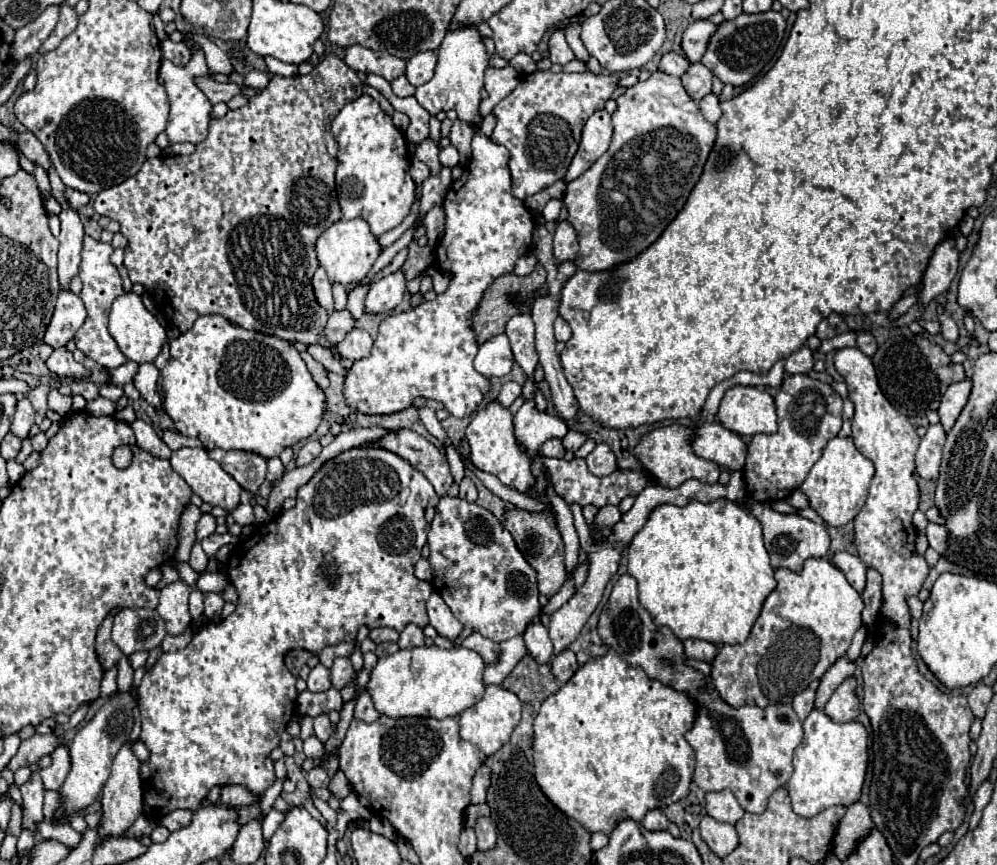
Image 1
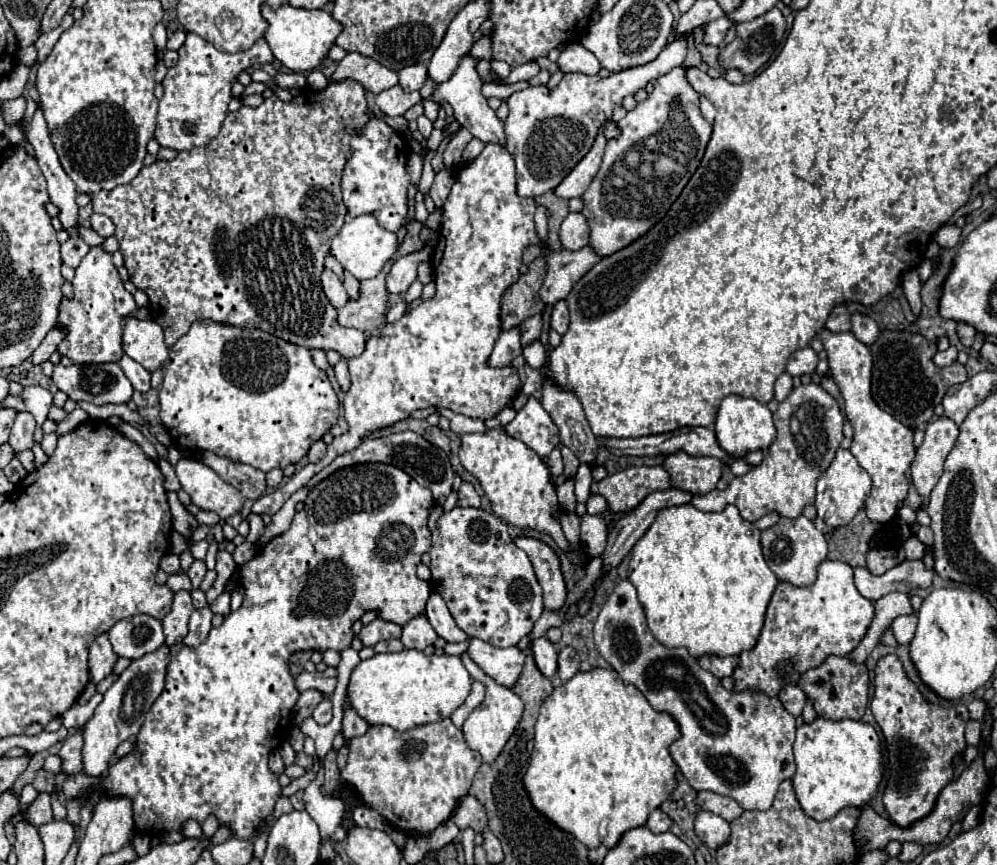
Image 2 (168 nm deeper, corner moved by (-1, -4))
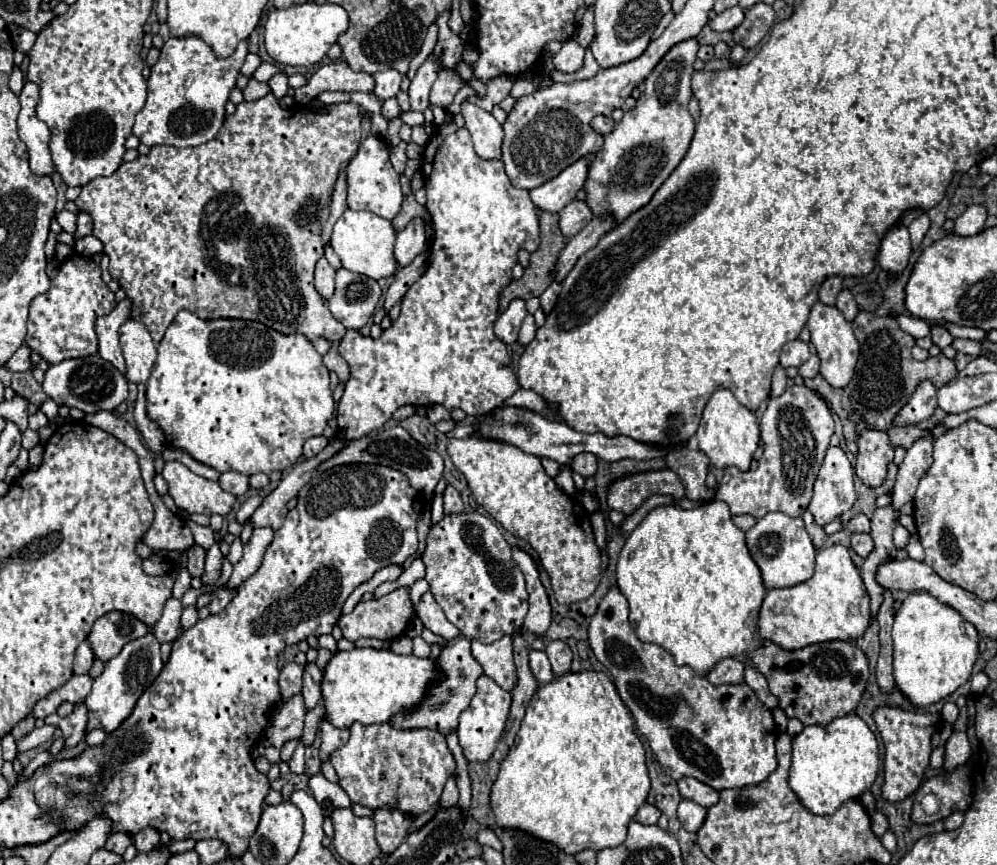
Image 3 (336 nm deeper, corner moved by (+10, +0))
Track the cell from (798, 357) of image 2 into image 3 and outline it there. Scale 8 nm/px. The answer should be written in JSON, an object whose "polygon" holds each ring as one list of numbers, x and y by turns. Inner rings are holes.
{"polygon":[[791,340,783,346,783,352,781,352,781,366,787,368,787,366,801,366,805,360,809,360,811,352,809,352,809,344,803,342,803,340]]}

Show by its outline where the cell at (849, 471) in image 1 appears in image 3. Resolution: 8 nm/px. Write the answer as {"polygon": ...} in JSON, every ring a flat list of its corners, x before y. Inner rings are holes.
{"polygon":[[829,446,815,480,815,494,811,498,809,512,813,514,815,524,825,526,843,512,851,510,855,500,853,466,841,448]]}

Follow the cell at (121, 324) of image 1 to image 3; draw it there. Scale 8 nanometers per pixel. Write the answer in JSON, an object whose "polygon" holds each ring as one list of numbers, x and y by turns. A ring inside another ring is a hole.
{"polygon":[[127,320,119,330,125,356,125,378,133,384,145,384,157,360,157,348,149,330,139,320]]}

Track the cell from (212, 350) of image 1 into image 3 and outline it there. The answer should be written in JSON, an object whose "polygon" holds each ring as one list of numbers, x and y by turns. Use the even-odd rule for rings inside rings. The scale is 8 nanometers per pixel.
{"polygon":[[181,310,175,320,169,324,163,340,157,346,159,358,155,362,155,368,147,380,147,416,157,422,157,426,163,430,165,440,173,448,185,450,191,458,197,462,215,468,217,472,241,472,245,476,253,476,257,472,271,474,273,470,287,470,291,468,303,454,303,444,311,436,321,436,327,428,327,422,331,420,335,412,333,394,329,388,329,370,325,368,321,354,315,350,315,346,303,336,303,334,281,334,261,322,253,320,201,320,195,314]]}

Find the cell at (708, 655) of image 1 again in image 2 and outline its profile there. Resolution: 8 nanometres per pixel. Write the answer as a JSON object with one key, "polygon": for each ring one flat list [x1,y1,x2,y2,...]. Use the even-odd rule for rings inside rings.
{"polygon":[[704,654,698,658,700,666,708,672,712,672,716,678,730,676,738,664,736,656,716,656,716,654]]}

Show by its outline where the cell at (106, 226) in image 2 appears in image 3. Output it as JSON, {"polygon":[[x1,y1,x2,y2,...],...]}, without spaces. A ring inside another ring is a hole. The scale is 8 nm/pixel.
{"polygon":[[79,212,77,216,77,230,75,230,75,238,83,238,83,236,89,236,91,230,93,230,93,222,91,222,91,216,87,212]]}

